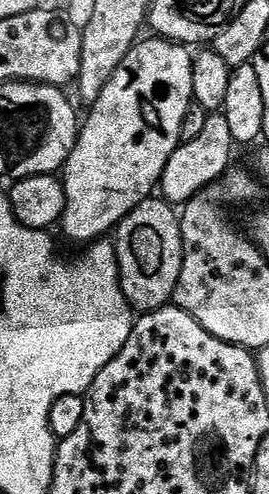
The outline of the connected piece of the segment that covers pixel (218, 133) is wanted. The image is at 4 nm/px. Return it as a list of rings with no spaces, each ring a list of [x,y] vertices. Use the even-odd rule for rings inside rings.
[[[210,113],[205,128],[192,141],[181,142],[175,153],[171,153],[171,161],[167,161],[161,174],[160,198],[174,205],[190,203],[195,196],[200,195],[205,188],[216,183],[230,170],[229,158],[232,157],[233,150],[235,144],[231,137],[231,129],[227,126],[227,117],[223,113]]]

